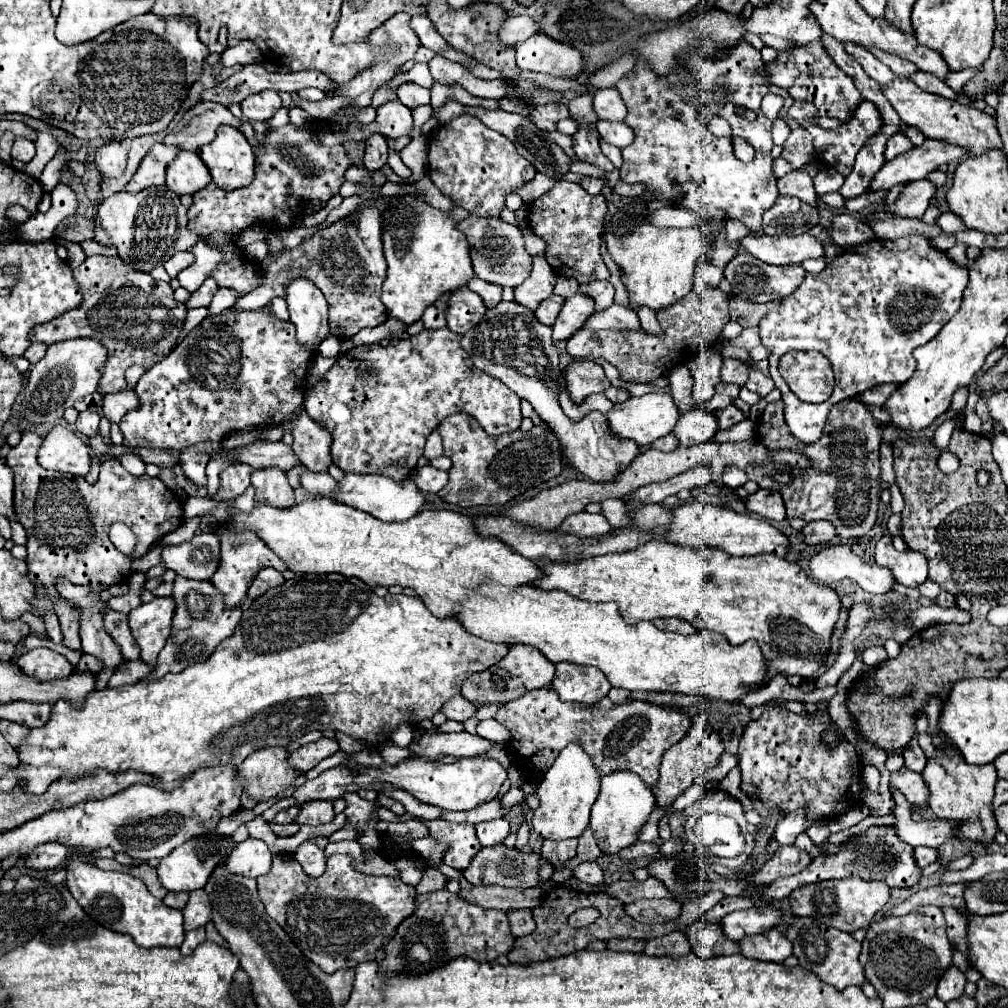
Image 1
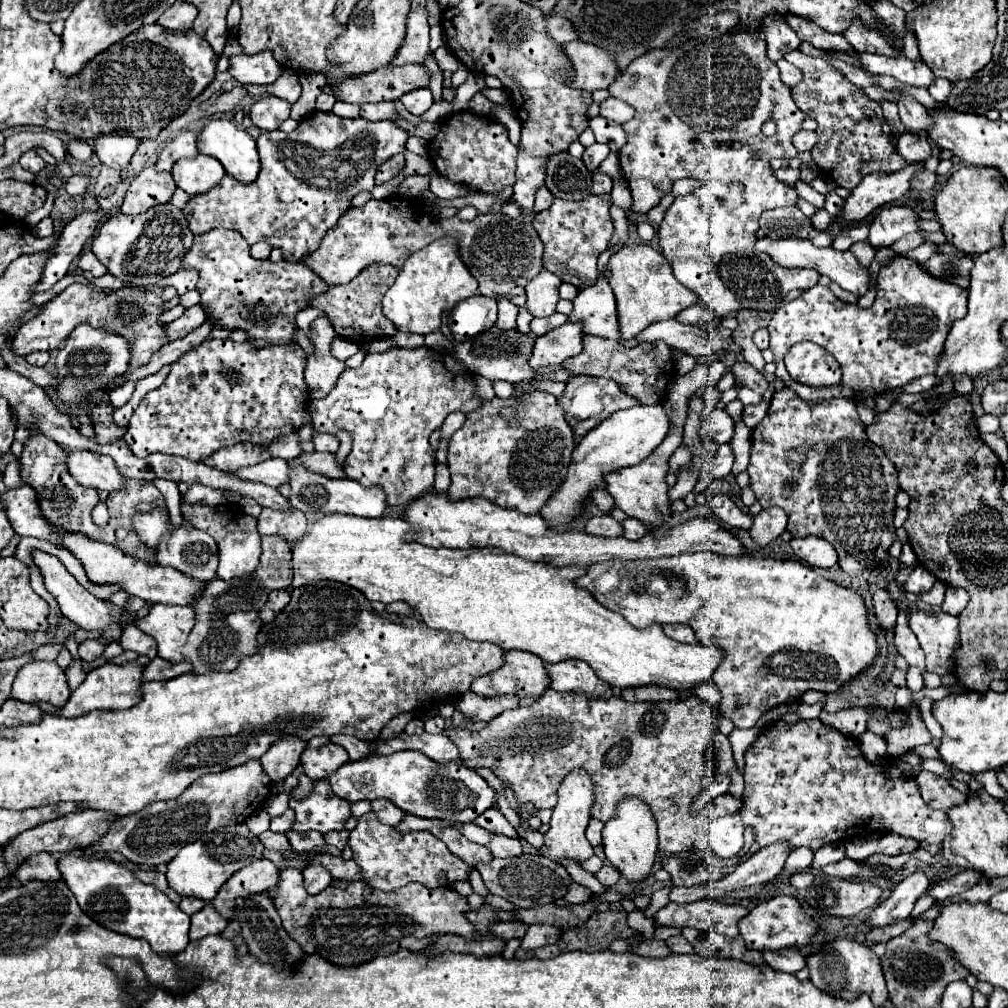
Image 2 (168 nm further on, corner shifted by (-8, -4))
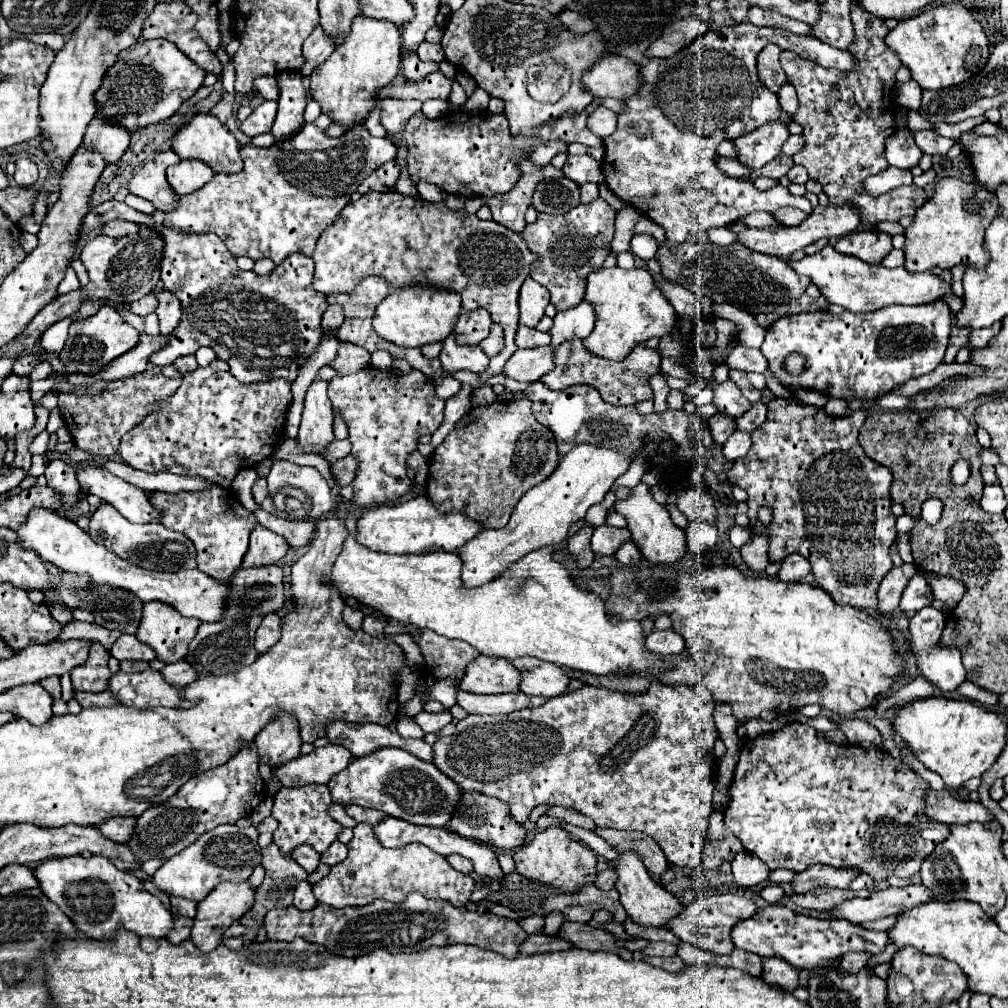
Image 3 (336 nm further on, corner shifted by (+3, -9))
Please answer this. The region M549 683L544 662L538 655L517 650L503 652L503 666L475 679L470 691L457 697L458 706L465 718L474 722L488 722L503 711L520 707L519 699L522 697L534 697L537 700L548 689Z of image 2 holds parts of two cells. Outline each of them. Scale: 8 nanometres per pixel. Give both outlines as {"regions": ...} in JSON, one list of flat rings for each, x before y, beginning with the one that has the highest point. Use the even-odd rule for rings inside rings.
{"regions":[[[526,651,503,652,503,666,493,673,478,677,470,690,483,698,519,695,537,700,548,689,549,676,538,655]],[[471,690,457,697,462,715,474,722,488,722,503,713,503,711,520,707,519,699,519,695,512,694,483,698]]]}

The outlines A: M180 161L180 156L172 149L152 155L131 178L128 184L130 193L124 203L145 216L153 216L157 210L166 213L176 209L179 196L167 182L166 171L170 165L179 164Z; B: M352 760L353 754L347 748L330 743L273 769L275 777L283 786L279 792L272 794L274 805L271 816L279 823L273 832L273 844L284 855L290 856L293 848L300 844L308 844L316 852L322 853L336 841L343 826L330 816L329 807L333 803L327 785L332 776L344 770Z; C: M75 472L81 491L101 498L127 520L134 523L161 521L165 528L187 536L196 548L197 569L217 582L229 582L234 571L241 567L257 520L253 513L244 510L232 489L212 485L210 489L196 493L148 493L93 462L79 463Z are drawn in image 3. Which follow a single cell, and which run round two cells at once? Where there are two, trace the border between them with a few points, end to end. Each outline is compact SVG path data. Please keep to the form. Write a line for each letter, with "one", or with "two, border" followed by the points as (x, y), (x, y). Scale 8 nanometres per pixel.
A: two, border (129, 194), (134, 193), (148, 199), (157, 209)
B: two, border (326, 785), (324, 783), (310, 783), (296, 787), (283, 787)
C: two, border (148, 493), (148, 499), (159, 515), (160, 520)

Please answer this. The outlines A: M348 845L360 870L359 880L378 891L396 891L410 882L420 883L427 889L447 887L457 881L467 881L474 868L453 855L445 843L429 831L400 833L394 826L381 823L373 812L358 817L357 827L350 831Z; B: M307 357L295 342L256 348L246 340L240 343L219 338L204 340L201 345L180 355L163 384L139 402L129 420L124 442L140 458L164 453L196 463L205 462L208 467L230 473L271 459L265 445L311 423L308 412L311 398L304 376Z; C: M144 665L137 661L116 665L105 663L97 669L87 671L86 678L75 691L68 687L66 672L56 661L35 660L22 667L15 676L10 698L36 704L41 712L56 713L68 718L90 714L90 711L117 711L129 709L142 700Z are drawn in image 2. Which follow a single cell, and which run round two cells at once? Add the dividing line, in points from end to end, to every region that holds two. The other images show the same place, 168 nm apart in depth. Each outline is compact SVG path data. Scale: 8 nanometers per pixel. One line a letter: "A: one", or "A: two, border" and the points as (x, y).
A: one
B: two, border (263, 446), (252, 442), (238, 442), (214, 451), (203, 461)
C: two, border (72, 692), (62, 707), (44, 701), (39, 701), (36, 704)

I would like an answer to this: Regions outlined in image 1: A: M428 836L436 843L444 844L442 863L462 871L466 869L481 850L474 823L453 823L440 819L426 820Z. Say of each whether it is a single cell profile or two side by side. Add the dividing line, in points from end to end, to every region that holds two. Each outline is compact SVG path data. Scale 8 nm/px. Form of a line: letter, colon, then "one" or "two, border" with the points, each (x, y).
A: one

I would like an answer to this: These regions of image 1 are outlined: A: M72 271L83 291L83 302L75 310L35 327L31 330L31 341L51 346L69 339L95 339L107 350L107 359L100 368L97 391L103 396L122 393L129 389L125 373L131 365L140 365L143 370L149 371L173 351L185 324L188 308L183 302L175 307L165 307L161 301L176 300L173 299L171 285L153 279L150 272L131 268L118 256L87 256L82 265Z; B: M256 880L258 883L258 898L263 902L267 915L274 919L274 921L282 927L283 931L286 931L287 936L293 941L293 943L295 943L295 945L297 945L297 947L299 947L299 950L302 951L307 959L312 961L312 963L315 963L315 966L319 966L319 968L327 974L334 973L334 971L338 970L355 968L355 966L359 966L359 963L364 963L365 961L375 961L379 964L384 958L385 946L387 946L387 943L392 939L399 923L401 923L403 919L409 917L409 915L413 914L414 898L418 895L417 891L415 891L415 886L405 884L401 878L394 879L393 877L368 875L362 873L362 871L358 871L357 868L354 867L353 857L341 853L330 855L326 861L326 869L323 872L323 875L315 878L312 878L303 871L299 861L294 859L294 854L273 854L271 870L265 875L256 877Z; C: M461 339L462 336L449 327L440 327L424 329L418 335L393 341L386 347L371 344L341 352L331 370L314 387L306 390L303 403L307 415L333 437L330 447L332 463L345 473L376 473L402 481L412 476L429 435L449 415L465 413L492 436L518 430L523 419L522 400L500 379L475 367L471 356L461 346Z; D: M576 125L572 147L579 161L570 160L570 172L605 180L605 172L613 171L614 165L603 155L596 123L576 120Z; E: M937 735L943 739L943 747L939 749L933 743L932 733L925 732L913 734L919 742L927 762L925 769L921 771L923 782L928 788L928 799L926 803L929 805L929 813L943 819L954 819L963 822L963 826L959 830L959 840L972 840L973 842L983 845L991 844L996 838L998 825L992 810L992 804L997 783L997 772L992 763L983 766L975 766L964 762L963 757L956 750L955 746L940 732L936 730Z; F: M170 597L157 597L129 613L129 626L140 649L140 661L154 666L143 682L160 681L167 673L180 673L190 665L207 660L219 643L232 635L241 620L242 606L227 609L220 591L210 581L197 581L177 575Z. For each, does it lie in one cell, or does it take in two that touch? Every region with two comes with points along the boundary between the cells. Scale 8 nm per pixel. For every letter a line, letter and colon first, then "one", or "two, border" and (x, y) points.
A: one
B: one
C: one
D: two, border (579, 160), (590, 162), (605, 171)
E: one
F: two, border (170, 596), (174, 602), (170, 633), (165, 644), (158, 652), (154, 666)

